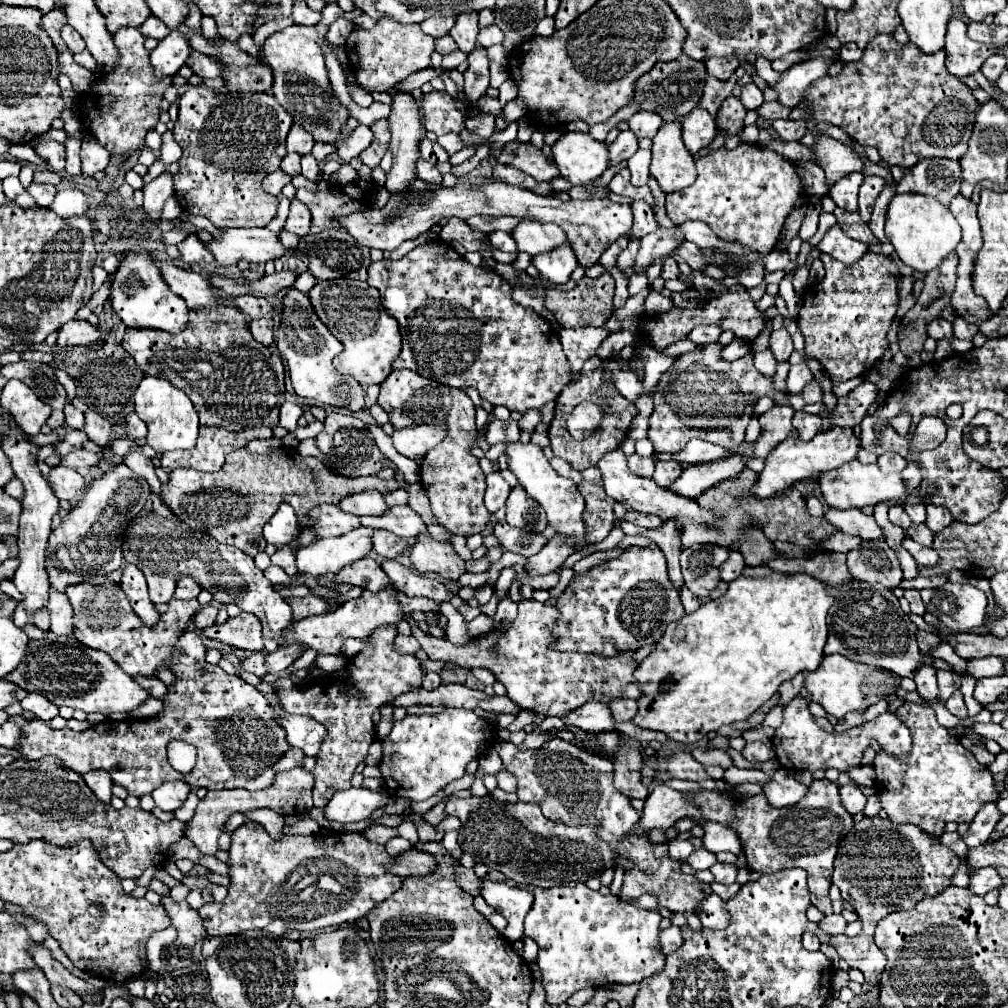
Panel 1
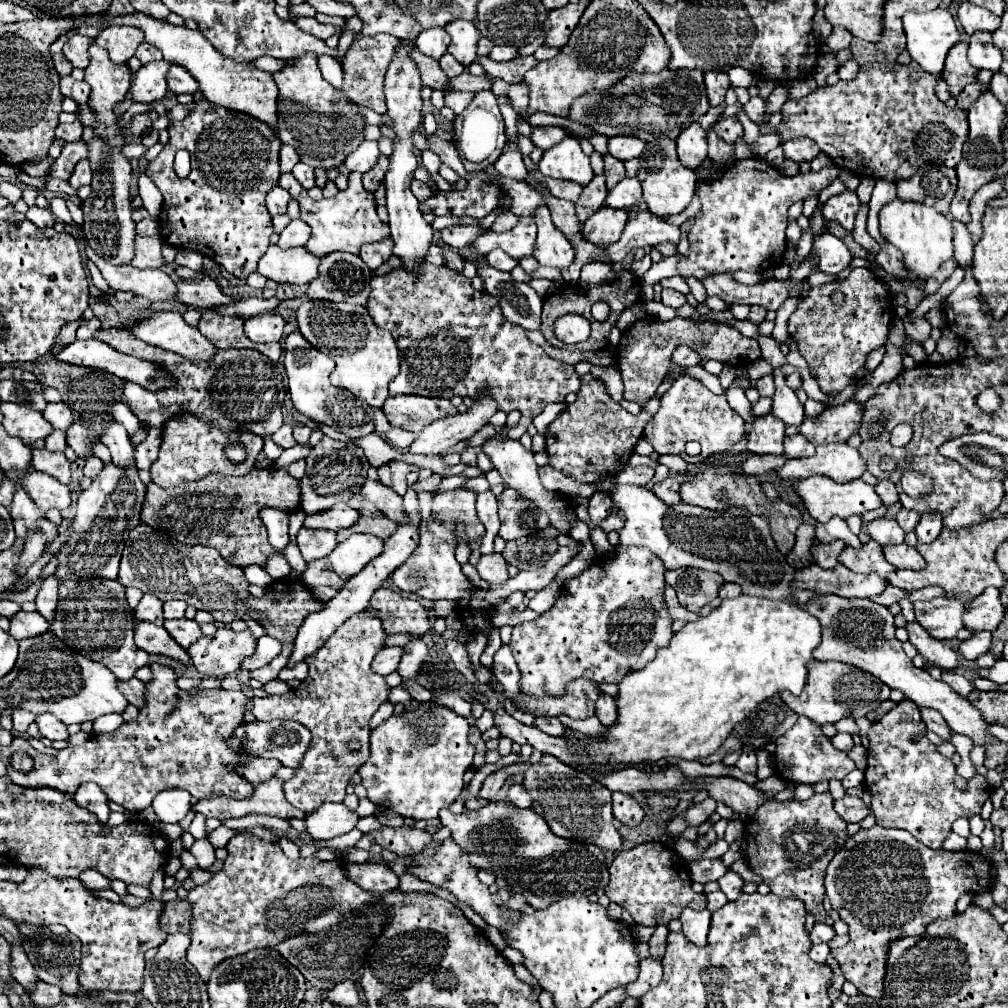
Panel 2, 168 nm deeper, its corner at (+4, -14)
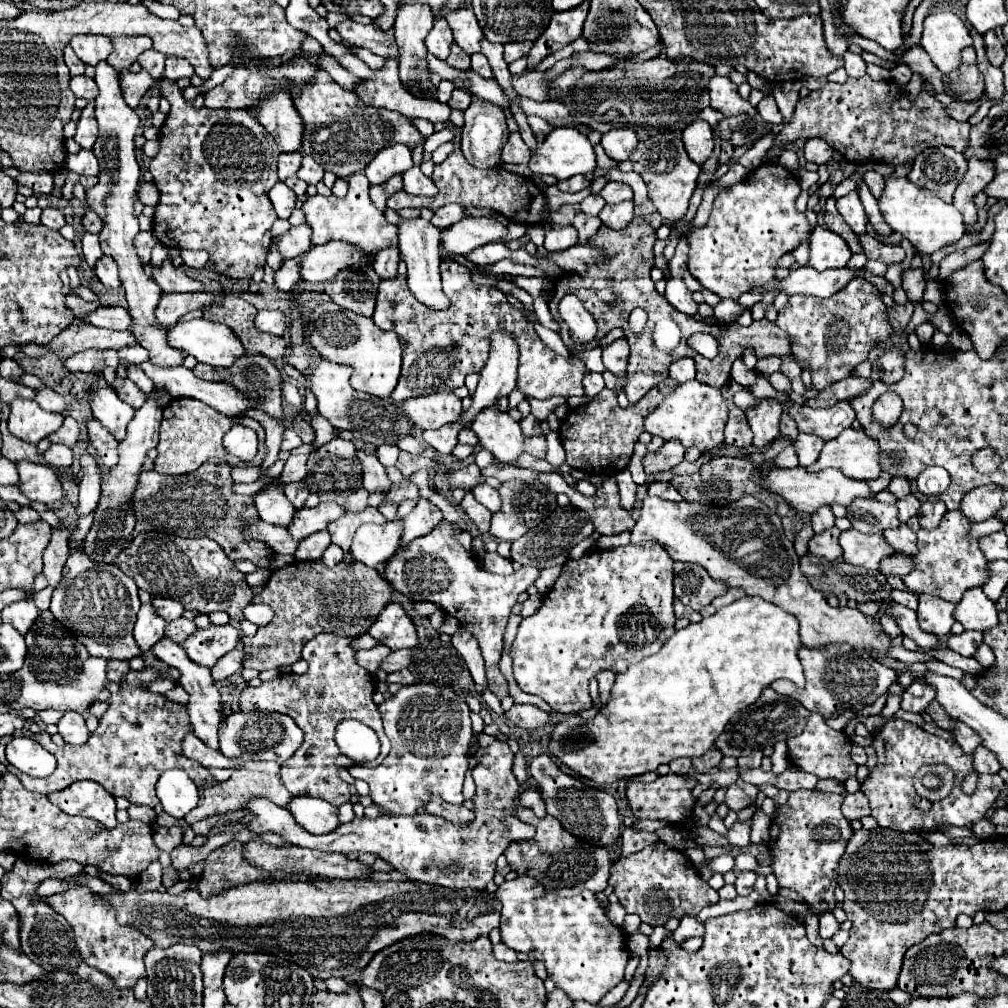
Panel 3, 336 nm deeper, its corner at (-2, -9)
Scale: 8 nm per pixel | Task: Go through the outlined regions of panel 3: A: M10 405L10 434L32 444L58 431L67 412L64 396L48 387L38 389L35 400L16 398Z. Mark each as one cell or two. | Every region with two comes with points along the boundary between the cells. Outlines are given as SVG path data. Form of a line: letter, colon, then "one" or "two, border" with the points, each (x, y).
A: two, border (34, 400), (46, 410), (64, 414)

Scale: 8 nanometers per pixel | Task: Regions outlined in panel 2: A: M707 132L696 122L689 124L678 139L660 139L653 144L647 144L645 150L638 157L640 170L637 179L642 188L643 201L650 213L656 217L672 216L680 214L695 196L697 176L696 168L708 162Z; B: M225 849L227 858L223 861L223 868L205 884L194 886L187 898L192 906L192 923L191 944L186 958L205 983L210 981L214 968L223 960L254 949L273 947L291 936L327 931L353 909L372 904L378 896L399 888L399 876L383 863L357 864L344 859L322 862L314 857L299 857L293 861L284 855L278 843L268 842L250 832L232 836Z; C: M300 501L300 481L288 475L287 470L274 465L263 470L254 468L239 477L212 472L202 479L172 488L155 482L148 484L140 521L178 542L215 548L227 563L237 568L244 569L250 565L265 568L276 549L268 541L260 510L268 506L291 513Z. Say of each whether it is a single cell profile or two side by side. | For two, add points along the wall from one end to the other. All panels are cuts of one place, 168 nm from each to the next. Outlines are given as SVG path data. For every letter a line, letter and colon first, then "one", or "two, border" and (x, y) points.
A: two, border (676, 141), (677, 158), (682, 164), (694, 170)
B: two, border (344, 861), (342, 864), (345, 875), (362, 888), (378, 895)
C: one

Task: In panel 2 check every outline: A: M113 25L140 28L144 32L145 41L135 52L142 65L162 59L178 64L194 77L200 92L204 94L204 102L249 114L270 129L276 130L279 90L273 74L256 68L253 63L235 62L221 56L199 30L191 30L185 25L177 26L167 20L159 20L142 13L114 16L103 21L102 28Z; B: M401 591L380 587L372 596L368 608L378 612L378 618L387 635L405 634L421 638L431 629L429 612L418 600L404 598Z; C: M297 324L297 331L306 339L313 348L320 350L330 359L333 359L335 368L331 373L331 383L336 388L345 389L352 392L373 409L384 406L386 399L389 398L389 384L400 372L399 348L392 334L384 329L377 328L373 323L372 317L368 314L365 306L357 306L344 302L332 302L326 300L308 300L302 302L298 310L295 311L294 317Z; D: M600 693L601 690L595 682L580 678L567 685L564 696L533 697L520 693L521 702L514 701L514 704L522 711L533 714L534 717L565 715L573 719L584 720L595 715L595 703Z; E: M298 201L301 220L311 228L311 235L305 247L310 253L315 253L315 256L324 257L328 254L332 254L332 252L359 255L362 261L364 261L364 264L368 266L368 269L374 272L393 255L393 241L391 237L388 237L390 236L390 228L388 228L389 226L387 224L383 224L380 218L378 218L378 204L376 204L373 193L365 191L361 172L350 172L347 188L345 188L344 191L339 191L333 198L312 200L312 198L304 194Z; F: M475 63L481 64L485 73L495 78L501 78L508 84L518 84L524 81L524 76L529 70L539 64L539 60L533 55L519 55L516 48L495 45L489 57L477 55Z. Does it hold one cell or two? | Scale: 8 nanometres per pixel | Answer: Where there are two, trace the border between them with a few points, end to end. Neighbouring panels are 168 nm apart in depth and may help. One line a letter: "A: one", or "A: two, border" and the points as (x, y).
A: two, border (144, 41), (154, 46), (162, 54), (163, 58)
B: one
C: one
D: one
E: two, border (389, 237), (378, 242), (367, 243), (360, 250), (359, 254)
F: two, border (518, 54), (508, 61), (496, 61), (488, 58)

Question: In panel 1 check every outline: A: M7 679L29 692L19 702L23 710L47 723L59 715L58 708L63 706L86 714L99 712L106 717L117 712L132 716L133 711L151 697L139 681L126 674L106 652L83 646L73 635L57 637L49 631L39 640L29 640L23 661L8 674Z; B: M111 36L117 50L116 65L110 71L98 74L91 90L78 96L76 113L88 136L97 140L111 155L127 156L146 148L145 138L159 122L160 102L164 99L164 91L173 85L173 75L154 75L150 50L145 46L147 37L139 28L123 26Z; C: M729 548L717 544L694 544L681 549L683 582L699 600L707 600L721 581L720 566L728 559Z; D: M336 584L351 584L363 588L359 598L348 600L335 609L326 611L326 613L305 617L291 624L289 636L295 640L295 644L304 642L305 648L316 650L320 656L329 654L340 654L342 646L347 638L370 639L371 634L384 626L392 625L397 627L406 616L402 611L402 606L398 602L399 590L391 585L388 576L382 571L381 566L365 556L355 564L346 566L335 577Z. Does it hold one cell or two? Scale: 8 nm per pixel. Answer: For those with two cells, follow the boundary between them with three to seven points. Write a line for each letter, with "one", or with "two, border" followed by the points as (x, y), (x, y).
A: two, border (29, 693), (39, 692), (59, 706)
B: one
C: one
D: two, border (390, 585), (385, 585), (379, 590), (363, 590)

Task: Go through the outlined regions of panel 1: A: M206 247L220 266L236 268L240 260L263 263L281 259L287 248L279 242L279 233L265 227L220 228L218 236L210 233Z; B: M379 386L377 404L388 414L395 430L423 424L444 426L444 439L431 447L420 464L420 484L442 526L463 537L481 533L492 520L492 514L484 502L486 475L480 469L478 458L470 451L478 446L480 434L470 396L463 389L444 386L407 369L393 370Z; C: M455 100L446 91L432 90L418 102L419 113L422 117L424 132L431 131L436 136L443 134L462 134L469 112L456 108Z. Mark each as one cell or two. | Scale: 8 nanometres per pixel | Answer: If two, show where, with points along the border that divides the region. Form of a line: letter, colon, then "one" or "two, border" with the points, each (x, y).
A: one
B: one
C: one

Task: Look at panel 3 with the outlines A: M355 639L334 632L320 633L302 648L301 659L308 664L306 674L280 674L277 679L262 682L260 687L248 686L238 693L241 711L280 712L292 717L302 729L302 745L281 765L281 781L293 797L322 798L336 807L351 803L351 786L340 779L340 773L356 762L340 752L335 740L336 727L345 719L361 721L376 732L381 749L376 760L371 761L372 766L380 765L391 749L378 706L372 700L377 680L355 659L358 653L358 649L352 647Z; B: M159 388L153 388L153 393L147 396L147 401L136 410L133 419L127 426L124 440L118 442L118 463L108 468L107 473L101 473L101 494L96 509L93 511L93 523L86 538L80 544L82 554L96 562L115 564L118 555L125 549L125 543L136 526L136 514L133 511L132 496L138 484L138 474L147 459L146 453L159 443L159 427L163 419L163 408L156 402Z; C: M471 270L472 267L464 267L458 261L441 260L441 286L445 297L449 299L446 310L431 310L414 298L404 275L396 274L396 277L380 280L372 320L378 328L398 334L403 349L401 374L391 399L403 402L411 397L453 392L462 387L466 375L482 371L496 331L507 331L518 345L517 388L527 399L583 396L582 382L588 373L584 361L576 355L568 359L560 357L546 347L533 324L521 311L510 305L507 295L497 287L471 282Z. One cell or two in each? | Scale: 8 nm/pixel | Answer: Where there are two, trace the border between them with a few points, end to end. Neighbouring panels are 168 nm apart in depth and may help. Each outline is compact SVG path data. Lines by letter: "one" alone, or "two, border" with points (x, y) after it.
A: one
B: one
C: one

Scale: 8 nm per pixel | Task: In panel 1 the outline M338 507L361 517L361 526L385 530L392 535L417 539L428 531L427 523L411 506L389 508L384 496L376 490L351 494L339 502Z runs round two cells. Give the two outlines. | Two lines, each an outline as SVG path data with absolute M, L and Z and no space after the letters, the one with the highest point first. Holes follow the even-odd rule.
M368 490L363 493L351 494L339 502L338 507L348 514L358 517L382 516L389 510L388 504L381 492Z
M400 505L390 507L382 516L366 515L361 517L361 526L381 529L392 535L404 538L419 538L420 534L428 531L427 523L411 506Z

